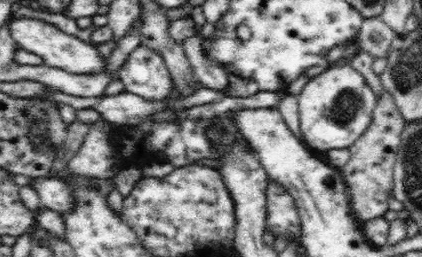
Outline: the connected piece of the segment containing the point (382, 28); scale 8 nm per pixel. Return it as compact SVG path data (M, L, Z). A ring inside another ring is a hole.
M380 16L364 18L358 34L359 48L366 50L374 59L388 57L390 43L398 36Z

